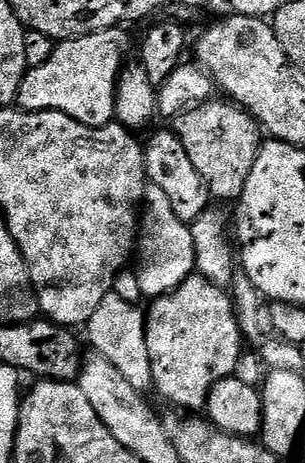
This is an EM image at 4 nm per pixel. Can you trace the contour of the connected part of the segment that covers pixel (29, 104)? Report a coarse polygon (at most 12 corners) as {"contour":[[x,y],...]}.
{"contour":[[121,27],[61,41],[17,107],[89,128],[115,119]]}

